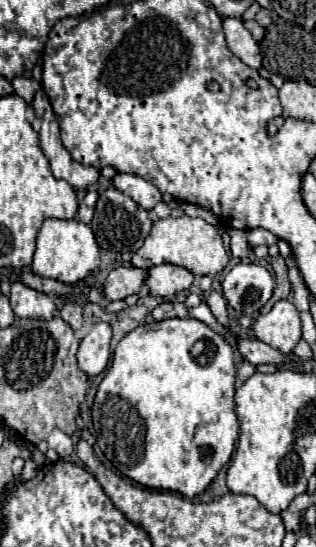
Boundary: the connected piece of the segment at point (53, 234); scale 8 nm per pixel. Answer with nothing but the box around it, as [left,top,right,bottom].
[31,219,99,283]

